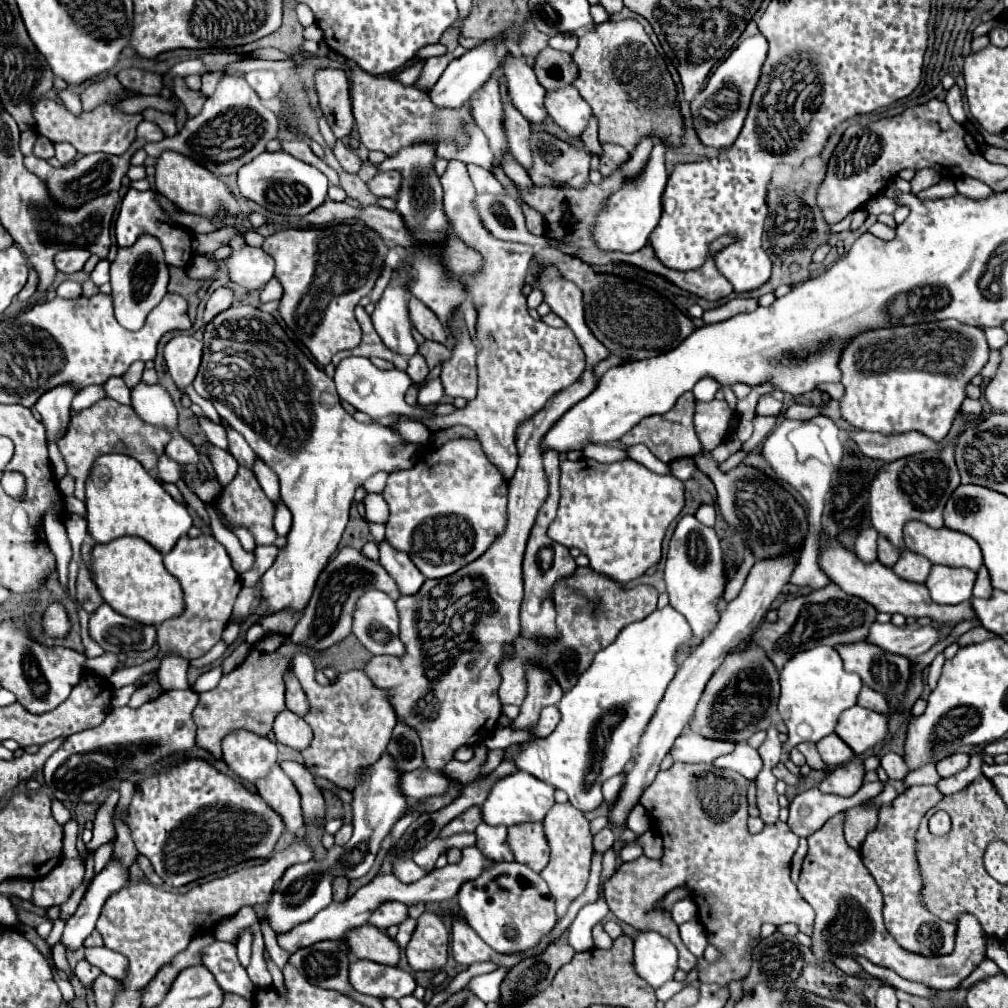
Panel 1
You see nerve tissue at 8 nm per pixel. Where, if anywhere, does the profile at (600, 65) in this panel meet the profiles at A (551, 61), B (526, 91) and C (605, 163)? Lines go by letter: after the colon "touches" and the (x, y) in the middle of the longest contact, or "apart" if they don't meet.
A: touches (576, 68)
B: apart
C: touches (617, 144)

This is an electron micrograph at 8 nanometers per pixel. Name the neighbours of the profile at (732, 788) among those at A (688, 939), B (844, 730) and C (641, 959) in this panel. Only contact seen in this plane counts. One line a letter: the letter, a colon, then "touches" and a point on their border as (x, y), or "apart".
A: touches (685, 945)
B: apart
C: touches (668, 939)

